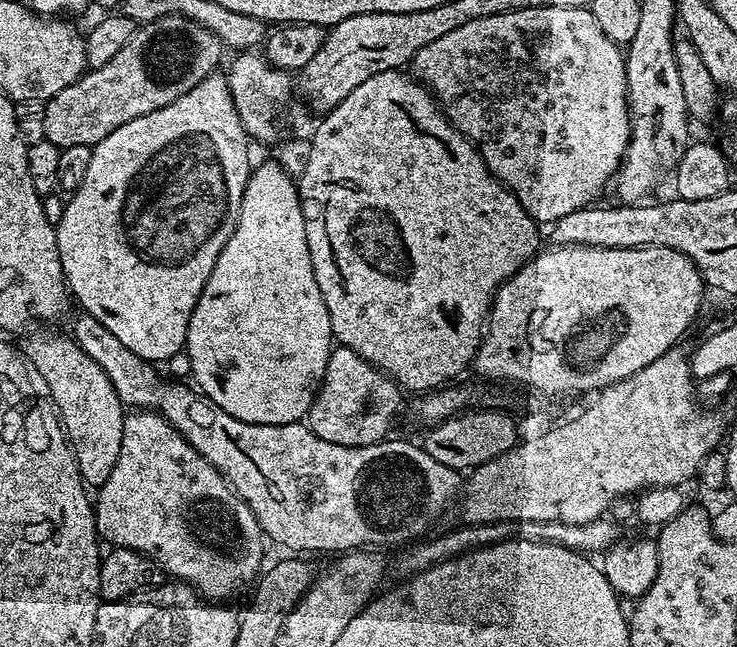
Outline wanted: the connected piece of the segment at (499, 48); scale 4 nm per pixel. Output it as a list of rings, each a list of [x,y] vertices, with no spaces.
[[[523,8],[517,12],[494,14],[490,18],[474,18],[474,22],[466,22],[466,26],[458,26],[458,30],[442,34],[442,38],[430,42],[430,46],[422,46],[422,50],[414,54],[410,61],[410,72],[431,92],[432,99],[444,119],[476,147],[489,173],[512,192],[526,210],[526,214],[530,214],[530,218],[537,225],[551,226],[557,220],[566,218],[566,214],[574,214],[574,210],[595,205],[599,201],[596,199],[603,194],[604,187],[613,183],[614,177],[620,171],[620,165],[624,163],[628,140],[632,137],[624,58],[621,45],[602,34],[602,26],[594,22],[594,14],[588,8]]]

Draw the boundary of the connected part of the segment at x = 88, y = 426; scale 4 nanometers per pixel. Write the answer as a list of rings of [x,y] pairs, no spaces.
[[[68,334],[28,340],[24,344],[24,352],[26,360],[28,355],[29,362],[36,367],[37,374],[48,387],[47,395],[60,417],[76,465],[80,467],[80,477],[88,486],[104,484],[106,478],[110,478],[110,470],[114,470],[114,462],[118,462],[118,454],[122,450],[126,415],[125,405],[121,404],[114,386],[110,386],[110,378],[106,378],[102,366],[86,355]]]

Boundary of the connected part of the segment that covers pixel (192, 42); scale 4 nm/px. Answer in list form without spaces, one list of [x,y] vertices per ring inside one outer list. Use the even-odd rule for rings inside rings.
[[[163,16],[149,24],[142,24],[133,32],[130,42],[110,58],[100,68],[85,71],[74,83],[66,86],[66,90],[58,90],[43,105],[44,132],[43,139],[49,140],[55,148],[69,148],[70,146],[95,146],[106,138],[106,134],[114,134],[118,126],[126,126],[139,116],[150,114],[154,110],[162,110],[162,106],[170,106],[182,94],[192,89],[203,76],[213,75],[216,63],[220,60],[222,45],[202,26],[190,22],[181,16]]]

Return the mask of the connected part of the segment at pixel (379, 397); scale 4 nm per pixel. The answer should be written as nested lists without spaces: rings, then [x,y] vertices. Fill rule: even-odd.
[[[333,347],[326,362],[324,381],[312,400],[306,417],[308,429],[326,442],[347,448],[365,448],[378,444],[389,435],[400,412],[402,389],[384,372],[366,362],[354,350]]]

